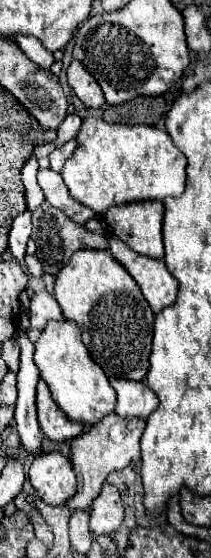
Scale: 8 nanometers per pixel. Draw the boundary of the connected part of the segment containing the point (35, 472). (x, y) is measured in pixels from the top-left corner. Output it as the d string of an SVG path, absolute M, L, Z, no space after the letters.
M41 453L33 459L29 481L47 505L63 505L75 495L75 473L71 461L61 453Z

